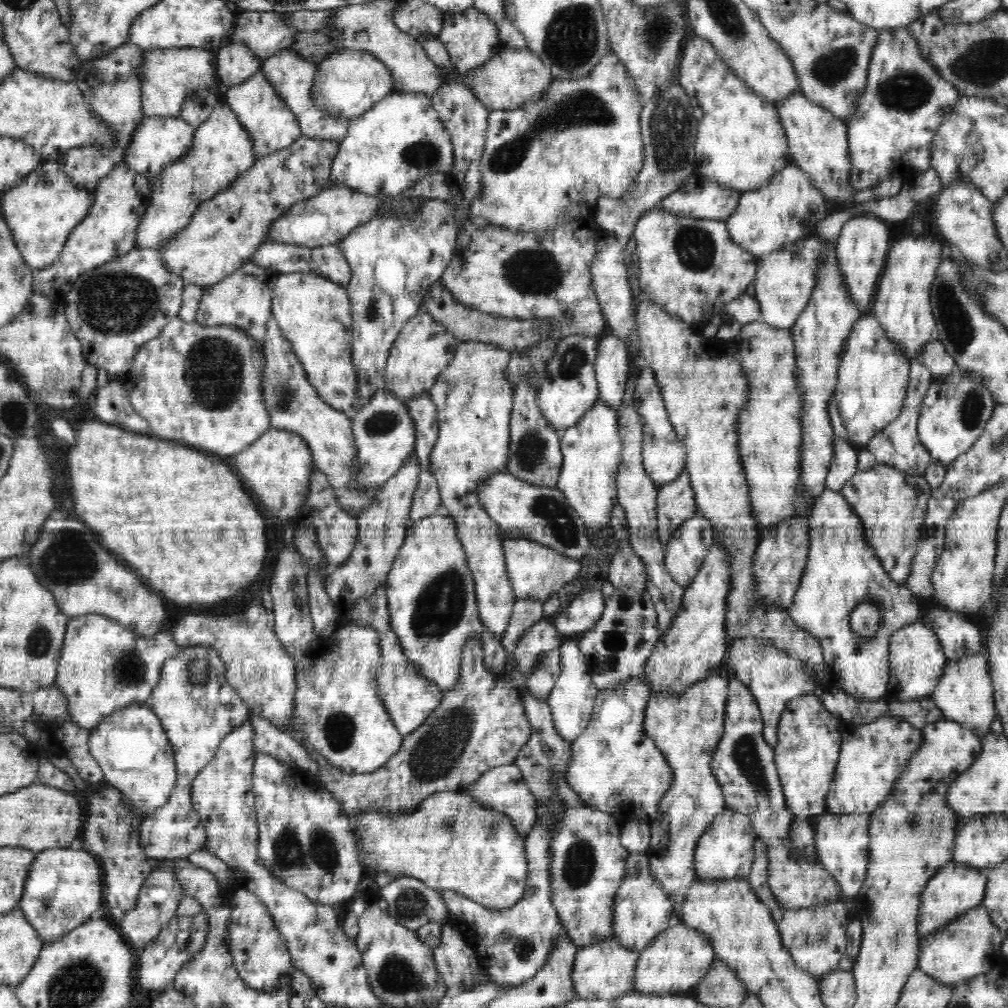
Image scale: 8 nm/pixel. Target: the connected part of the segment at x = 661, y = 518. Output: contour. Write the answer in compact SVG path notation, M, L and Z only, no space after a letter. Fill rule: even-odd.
M682 473L668 483L658 486L657 531L665 546L686 520L697 515L695 494L688 474Z

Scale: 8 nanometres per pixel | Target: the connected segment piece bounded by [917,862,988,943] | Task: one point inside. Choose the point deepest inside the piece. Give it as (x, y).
(956, 888)

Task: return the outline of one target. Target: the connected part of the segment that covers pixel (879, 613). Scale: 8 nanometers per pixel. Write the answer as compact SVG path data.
M870 597L854 607L850 615L851 629L864 640L871 640L883 626L883 609Z

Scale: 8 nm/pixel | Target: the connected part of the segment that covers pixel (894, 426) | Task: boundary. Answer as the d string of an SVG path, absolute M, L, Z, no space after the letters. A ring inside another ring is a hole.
M919 360L912 362L909 373L909 382L907 396L900 414L896 420L888 424L882 432L878 432L875 438L870 440L865 449L874 455L876 464L887 464L908 475L924 475L926 468L930 466L931 458L928 449L920 441L917 425L920 418L921 407L924 398L928 393L934 379L931 371Z

